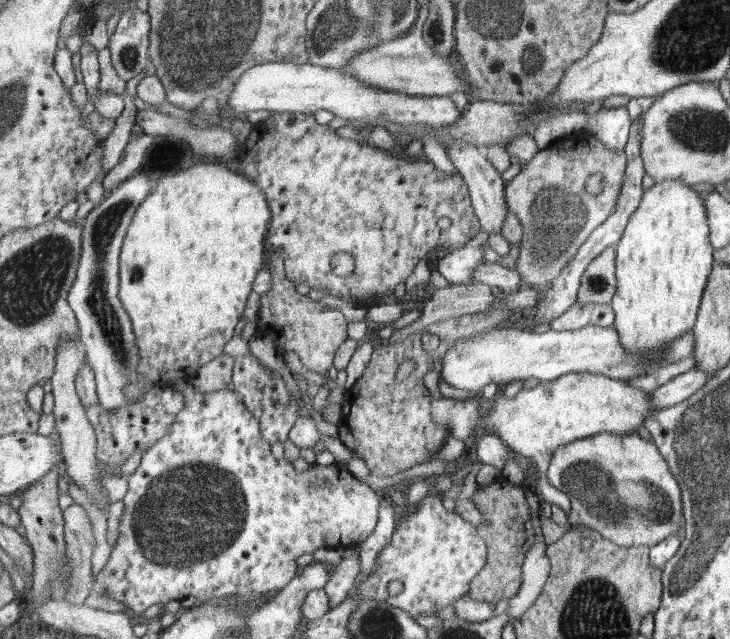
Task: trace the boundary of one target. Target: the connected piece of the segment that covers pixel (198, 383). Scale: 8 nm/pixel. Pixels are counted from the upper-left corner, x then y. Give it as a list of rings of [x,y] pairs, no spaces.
[[[224,352],[199,368],[192,380],[193,386],[204,393],[227,390],[227,386],[233,383],[235,363],[236,358]]]

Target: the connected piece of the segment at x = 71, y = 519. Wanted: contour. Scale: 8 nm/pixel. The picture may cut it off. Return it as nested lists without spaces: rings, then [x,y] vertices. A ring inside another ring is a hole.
[[[72,503],[64,510],[66,522],[66,542],[73,576],[70,579],[70,592],[66,599],[83,606],[87,596],[96,587],[98,576],[93,576],[93,552],[95,540],[91,529],[91,520],[87,510],[79,504]]]

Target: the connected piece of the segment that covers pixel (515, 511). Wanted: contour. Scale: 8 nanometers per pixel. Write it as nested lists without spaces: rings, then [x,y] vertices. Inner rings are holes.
[[[503,474],[503,478],[486,487],[478,487],[472,495],[472,501],[483,515],[485,521],[477,525],[481,538],[489,546],[489,560],[470,585],[468,596],[475,601],[484,601],[491,605],[499,600],[510,602],[522,588],[523,566],[531,546],[537,542],[535,524],[531,506],[527,500],[525,484],[517,485]]]

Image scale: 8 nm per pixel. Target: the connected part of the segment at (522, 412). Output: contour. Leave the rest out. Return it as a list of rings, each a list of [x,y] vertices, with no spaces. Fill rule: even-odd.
[[[569,373],[552,382],[539,383],[531,390],[521,389],[512,398],[509,398],[504,391],[501,391],[497,396],[494,395],[493,402],[487,408],[487,416],[483,418],[481,426],[484,434],[493,434],[501,438],[516,456],[522,455],[535,462],[537,475],[535,494],[539,502],[556,504],[568,515],[571,514],[571,497],[564,490],[553,486],[548,476],[551,460],[557,448],[599,433],[618,435],[636,433],[637,426],[645,426],[645,419],[655,413],[655,408],[651,404],[651,393],[653,391],[643,392],[643,390],[631,388],[625,380],[619,381],[603,374]]]

